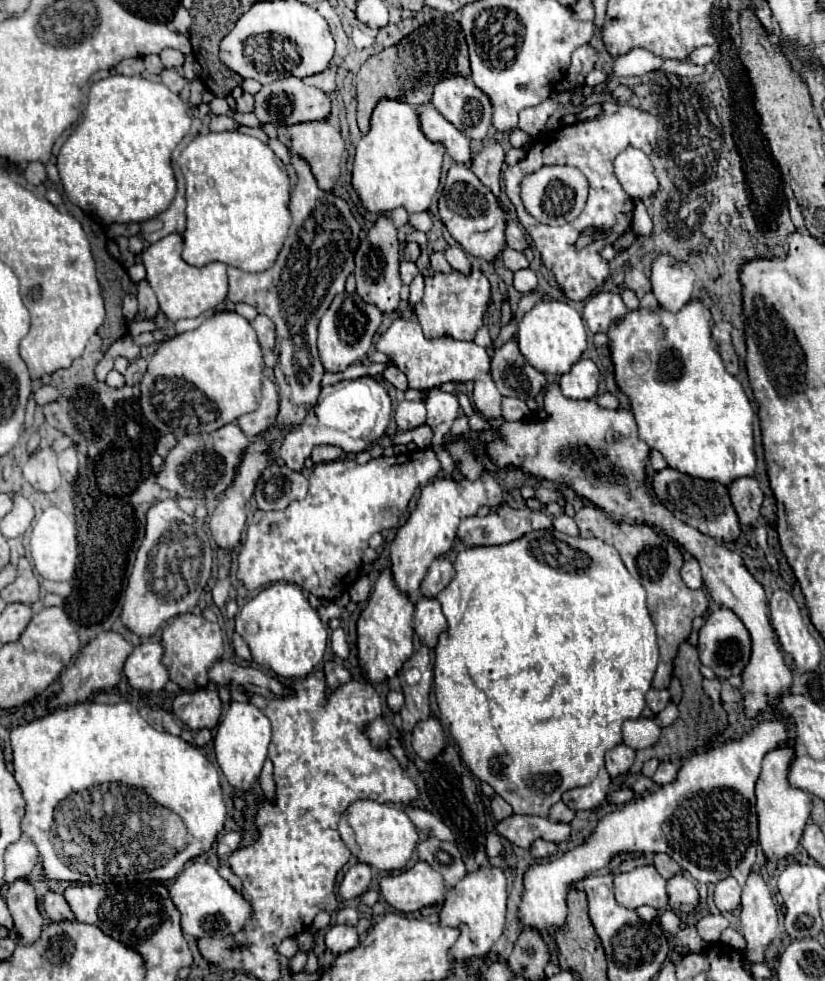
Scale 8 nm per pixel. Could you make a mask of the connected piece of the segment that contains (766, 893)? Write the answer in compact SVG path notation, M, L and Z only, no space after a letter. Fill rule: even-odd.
M750 874L748 882L744 886L740 928L742 928L742 934L746 938L746 956L750 958L750 962L764 962L764 952L778 934L778 916L776 916L776 906L774 906L772 894L770 894L770 890L760 874Z

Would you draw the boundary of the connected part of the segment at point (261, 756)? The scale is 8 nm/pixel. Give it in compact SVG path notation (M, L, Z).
M230 702L222 722L218 724L218 732L214 736L214 752L216 760L226 774L228 782L236 788L236 798L234 798L234 808L236 808L236 818L242 818L242 810L246 808L246 802L240 798L246 790L252 788L256 782L262 764L268 754L268 744L270 744L270 720L268 716L258 710L250 702Z

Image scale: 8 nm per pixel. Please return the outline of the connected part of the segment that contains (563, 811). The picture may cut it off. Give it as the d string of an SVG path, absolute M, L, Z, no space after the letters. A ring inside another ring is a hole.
M556 802L548 814L550 822L572 822L572 818L574 818L574 812L564 802Z

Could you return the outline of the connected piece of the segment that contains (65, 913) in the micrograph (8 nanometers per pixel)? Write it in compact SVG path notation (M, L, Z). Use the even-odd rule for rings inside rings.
M46 892L44 898L42 898L42 906L46 910L46 914L50 916L50 920L54 922L60 922L60 920L70 920L74 918L68 902L64 900L62 894L56 894L56 892Z

